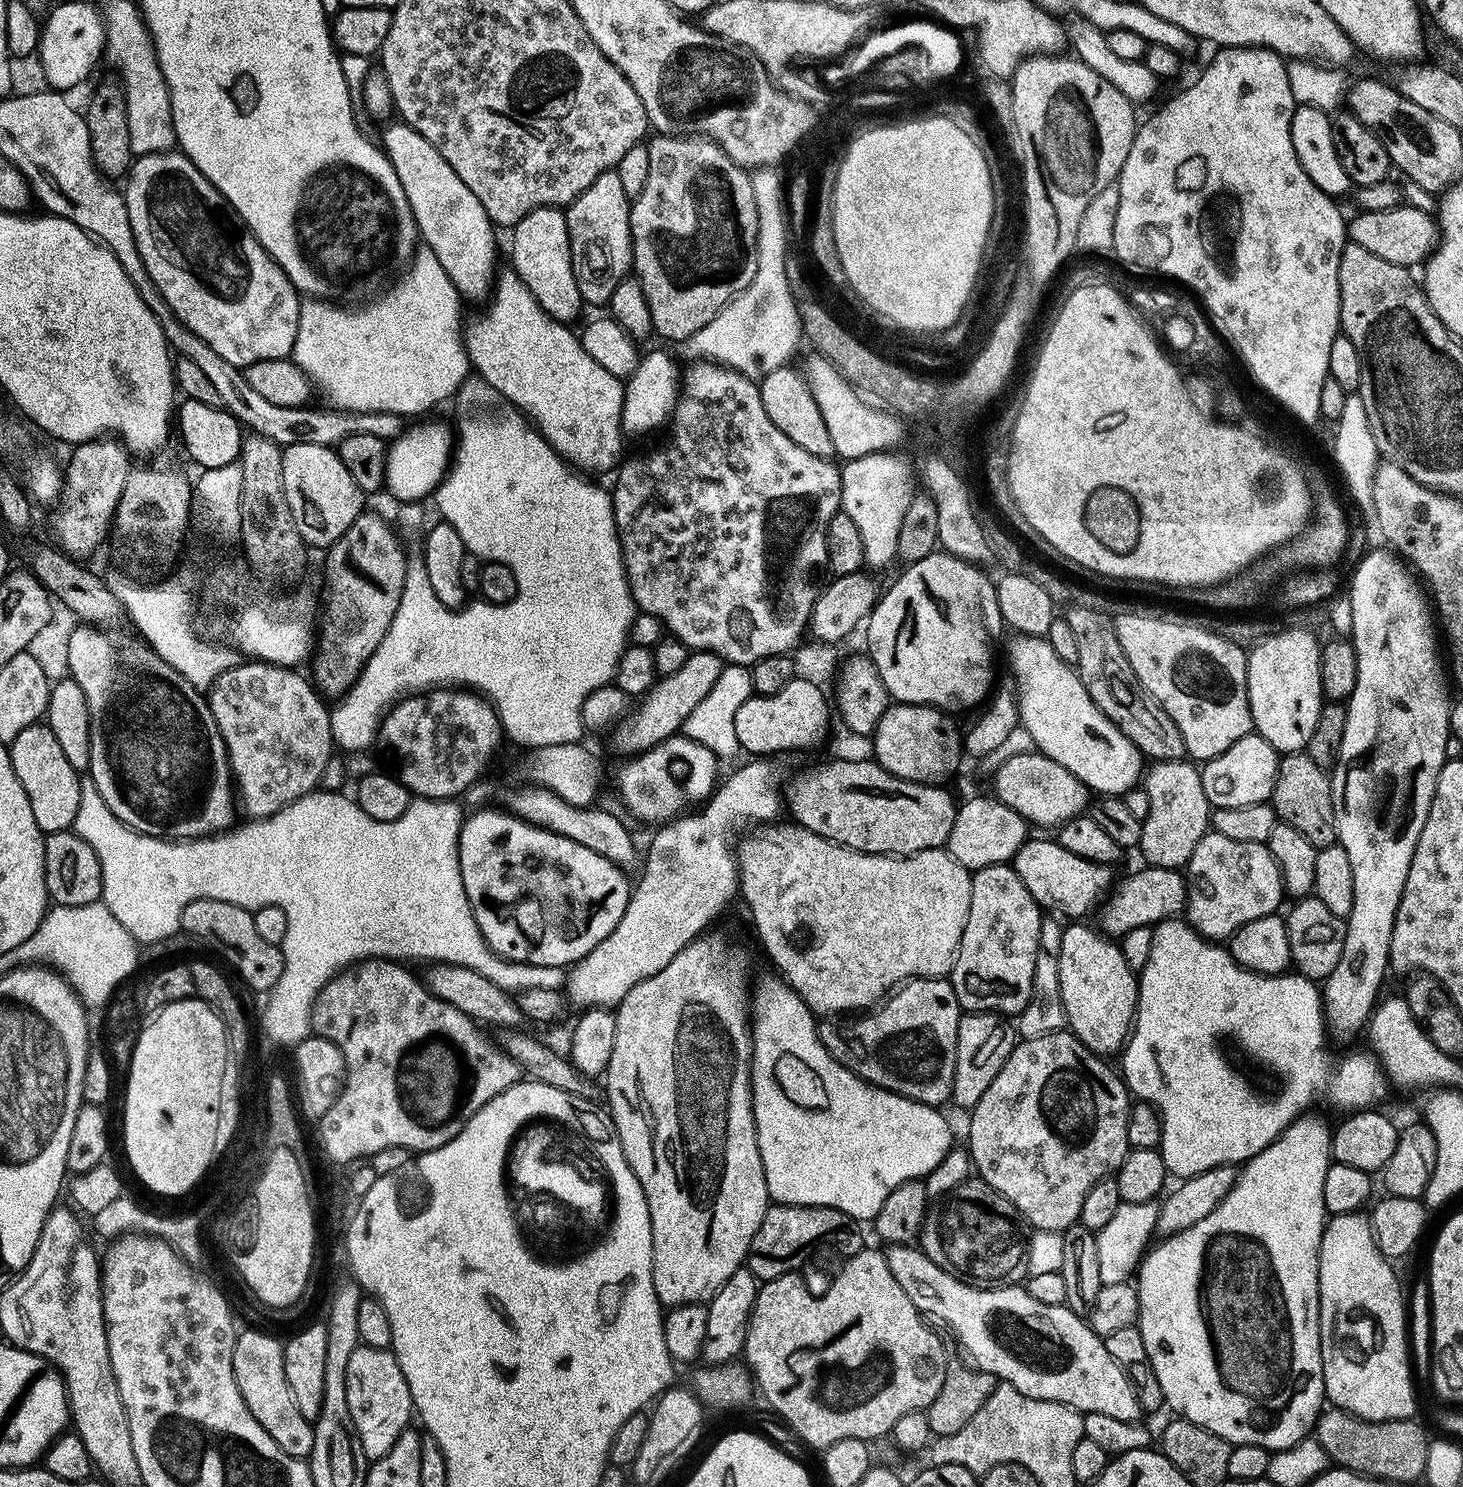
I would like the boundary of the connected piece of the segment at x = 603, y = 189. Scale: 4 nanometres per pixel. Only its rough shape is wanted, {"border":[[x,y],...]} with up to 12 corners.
{"border":[[614,170],[567,205],[574,282],[607,305],[633,271],[630,197]]}

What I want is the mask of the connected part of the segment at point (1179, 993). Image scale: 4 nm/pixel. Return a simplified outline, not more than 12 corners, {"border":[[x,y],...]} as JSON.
{"border":[[1152,928],[1119,1071],[1176,1178],[1328,1084],[1322,992]]}

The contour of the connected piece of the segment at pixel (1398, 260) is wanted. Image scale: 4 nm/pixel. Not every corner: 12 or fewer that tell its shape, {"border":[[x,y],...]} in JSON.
{"border":[[1424,208],[1357,211],[1346,236],[1394,266],[1423,265],[1438,243]]}

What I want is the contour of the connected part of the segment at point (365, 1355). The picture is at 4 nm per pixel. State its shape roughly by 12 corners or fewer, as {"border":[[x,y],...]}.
{"border":[[361,1344],[346,1406],[366,1458],[390,1454],[414,1420],[395,1352]]}

